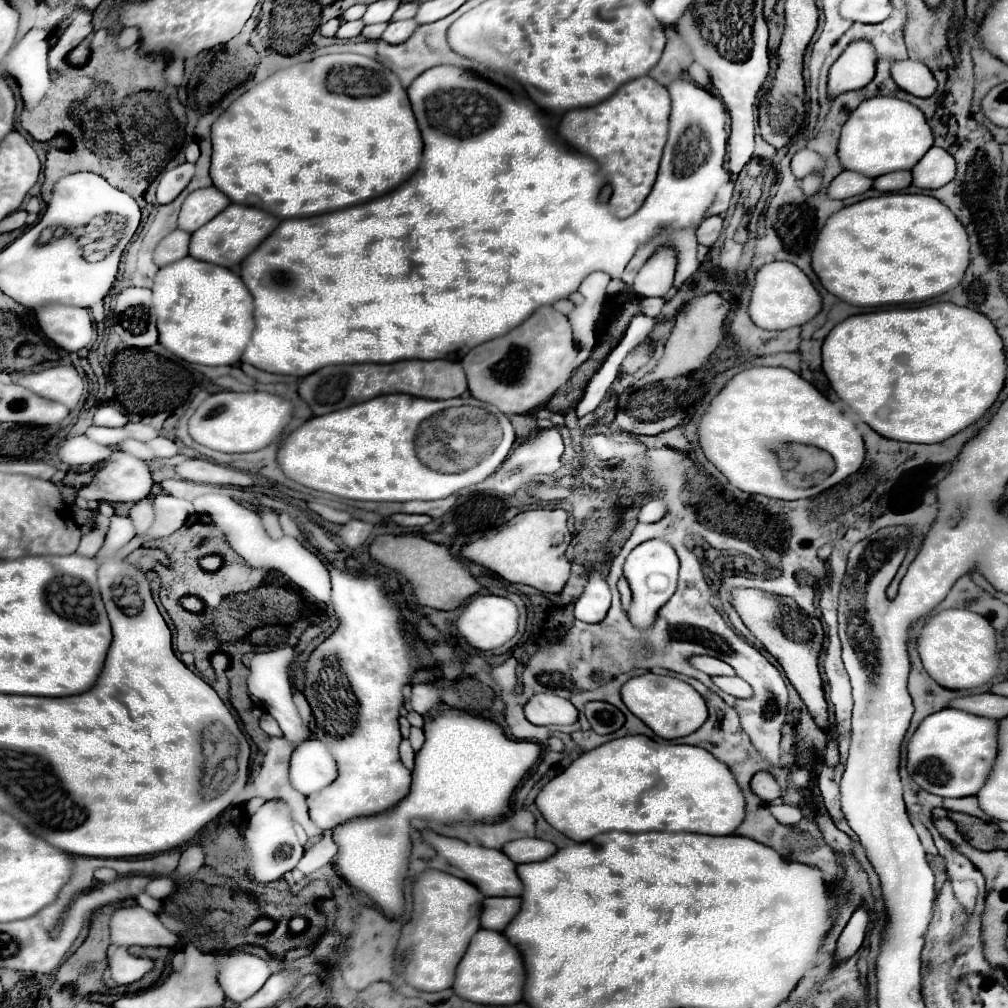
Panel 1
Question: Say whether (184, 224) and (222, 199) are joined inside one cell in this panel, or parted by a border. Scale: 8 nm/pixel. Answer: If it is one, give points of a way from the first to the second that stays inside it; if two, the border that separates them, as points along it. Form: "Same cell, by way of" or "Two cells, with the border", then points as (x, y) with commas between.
Same cell, by way of (203, 210)

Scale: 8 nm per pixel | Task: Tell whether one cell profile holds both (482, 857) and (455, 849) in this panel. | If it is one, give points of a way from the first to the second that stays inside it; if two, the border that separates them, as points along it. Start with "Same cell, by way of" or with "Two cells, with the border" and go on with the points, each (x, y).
Same cell, by way of (469, 852)

